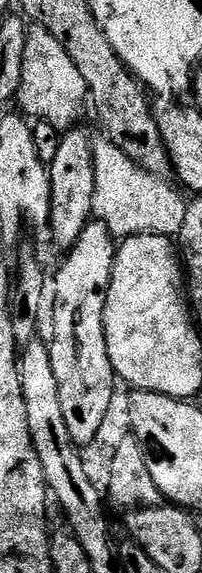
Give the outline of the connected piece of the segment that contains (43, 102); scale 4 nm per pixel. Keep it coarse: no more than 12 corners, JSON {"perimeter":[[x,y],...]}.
{"perimeter":[[30,27],[16,99],[69,130],[89,88],[46,28]]}

